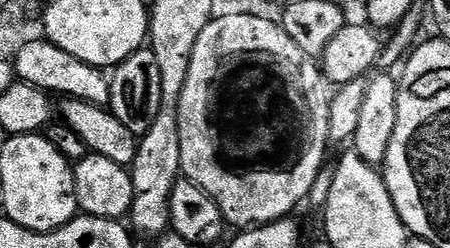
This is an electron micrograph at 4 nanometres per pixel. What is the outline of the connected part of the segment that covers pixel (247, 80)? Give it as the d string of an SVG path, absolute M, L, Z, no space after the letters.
M241 18L230 20L229 30L233 35L229 38L229 54L223 55L218 60L217 67L213 71L209 71L209 54L205 51L205 48L198 49L194 53L193 63L189 69L187 84L183 88L183 96L179 100L179 112L177 113L182 175L199 188L203 188L203 192L207 192L207 196L211 196L215 200L215 204L219 204L221 214L225 217L226 223L230 227L237 226L236 229L238 231L247 230L255 226L266 226L268 222L277 222L281 218L290 217L294 213L292 210L300 202L302 204L308 199L316 177L319 176L326 165L325 149L331 146L329 138L331 86L330 83L326 82L325 75L321 73L320 65L314 59L306 56L299 48L299 44L295 44L295 40L291 40L291 36L287 36L285 29L276 21L261 22L257 26L258 31L253 30L250 34L244 34L241 31L244 26L245 22Z

